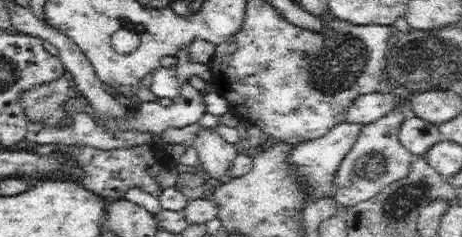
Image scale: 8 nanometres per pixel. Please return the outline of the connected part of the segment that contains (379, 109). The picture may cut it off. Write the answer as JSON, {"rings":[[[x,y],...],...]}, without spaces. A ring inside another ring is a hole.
{"rings":[[[379,92],[361,95],[346,112],[346,122],[369,124],[384,117],[391,109],[394,109],[394,94],[382,94]]]}

